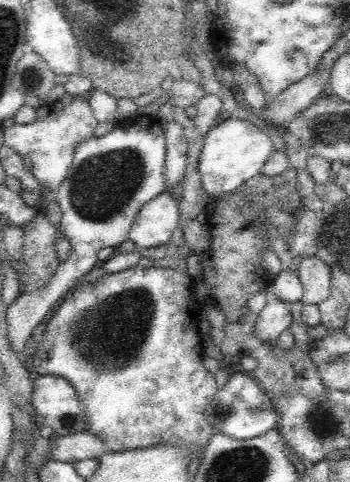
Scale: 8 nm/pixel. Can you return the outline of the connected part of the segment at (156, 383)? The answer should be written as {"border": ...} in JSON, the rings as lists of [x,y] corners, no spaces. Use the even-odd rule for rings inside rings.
{"border":[[[174,264],[162,268],[151,266],[150,268],[141,268],[141,270],[137,265],[134,265],[114,274],[104,273],[94,283],[82,285],[81,281],[78,281],[71,292],[64,296],[64,301],[60,304],[59,309],[50,317],[48,324],[46,324],[46,330],[39,340],[40,344],[38,344],[29,364],[34,374],[52,375],[68,380],[79,396],[80,404],[84,409],[87,431],[103,442],[106,451],[124,452],[140,448],[158,448],[158,446],[168,446],[169,444],[172,448],[179,450],[185,461],[189,463],[192,458],[202,454],[210,437],[215,433],[212,425],[207,421],[205,410],[208,401],[218,390],[218,386],[214,379],[214,373],[208,371],[202,363],[205,358],[205,347],[198,328],[200,311],[199,304],[194,298],[193,279],[189,275],[176,271]]]}

